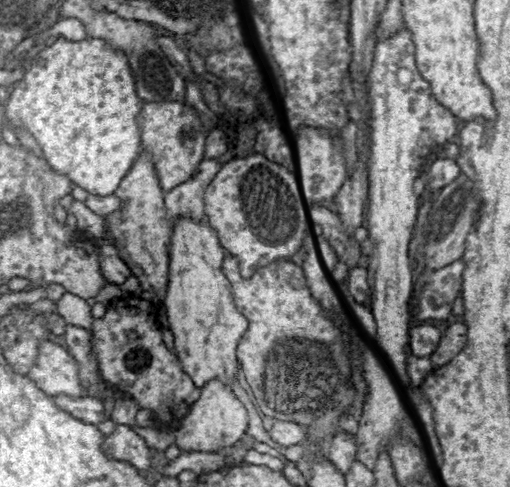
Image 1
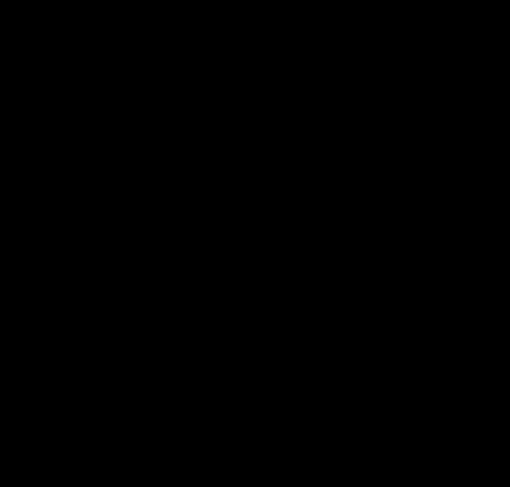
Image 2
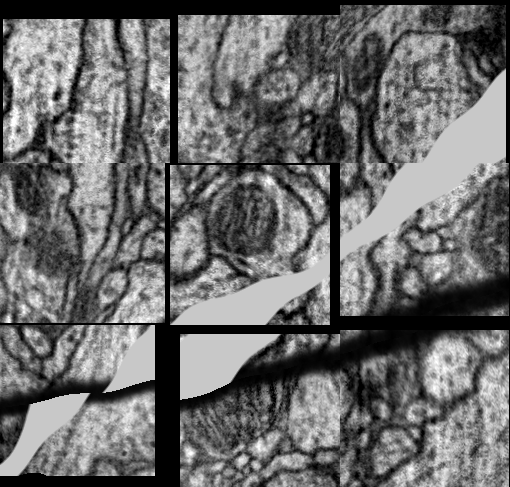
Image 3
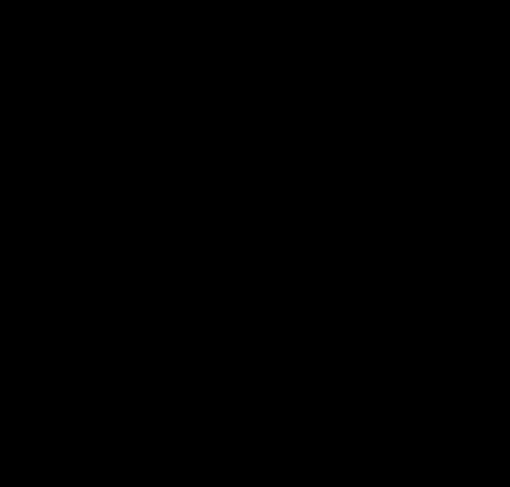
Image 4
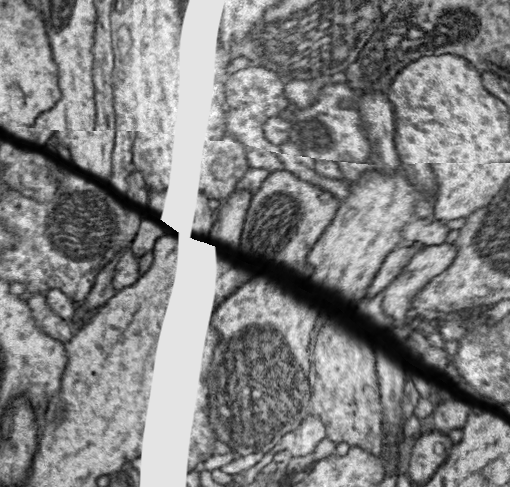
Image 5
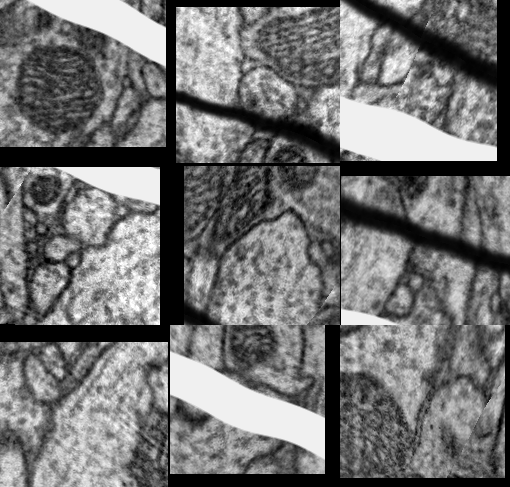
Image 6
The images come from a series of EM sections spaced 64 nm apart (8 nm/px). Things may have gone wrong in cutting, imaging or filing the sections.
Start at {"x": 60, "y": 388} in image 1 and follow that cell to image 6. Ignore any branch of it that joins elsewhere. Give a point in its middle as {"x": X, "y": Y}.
{"x": 87, "y": 220}

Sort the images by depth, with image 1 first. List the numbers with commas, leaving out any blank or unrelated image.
1, 3, 5, 6

